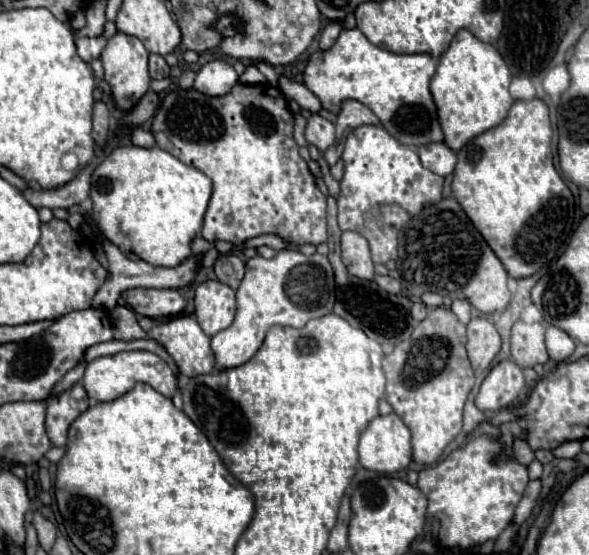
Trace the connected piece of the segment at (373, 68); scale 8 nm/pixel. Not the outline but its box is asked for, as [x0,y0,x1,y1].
[304,28,444,146]

